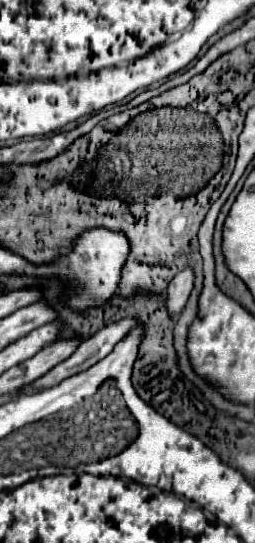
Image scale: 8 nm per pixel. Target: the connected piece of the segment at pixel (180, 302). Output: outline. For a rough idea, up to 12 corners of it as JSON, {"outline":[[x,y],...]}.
{"outline":[[192,268],[170,280],[166,304],[172,316],[184,310],[192,282]]}

